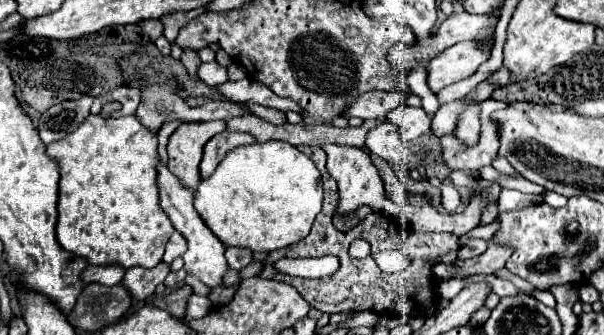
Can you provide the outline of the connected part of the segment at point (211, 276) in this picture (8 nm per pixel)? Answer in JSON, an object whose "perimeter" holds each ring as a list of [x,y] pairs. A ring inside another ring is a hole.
{"perimeter":[[[159,164],[159,180],[157,180],[157,184],[159,184],[159,194],[161,194],[163,210],[169,214],[175,230],[179,230],[187,238],[187,242],[189,242],[189,248],[183,254],[187,274],[199,278],[209,288],[223,286],[223,276],[229,270],[229,264],[227,264],[227,258],[225,258],[227,246],[203,224],[203,218],[199,216],[199,212],[195,212],[195,206],[193,206],[193,194],[195,192],[191,188],[185,188],[163,164]]]}

